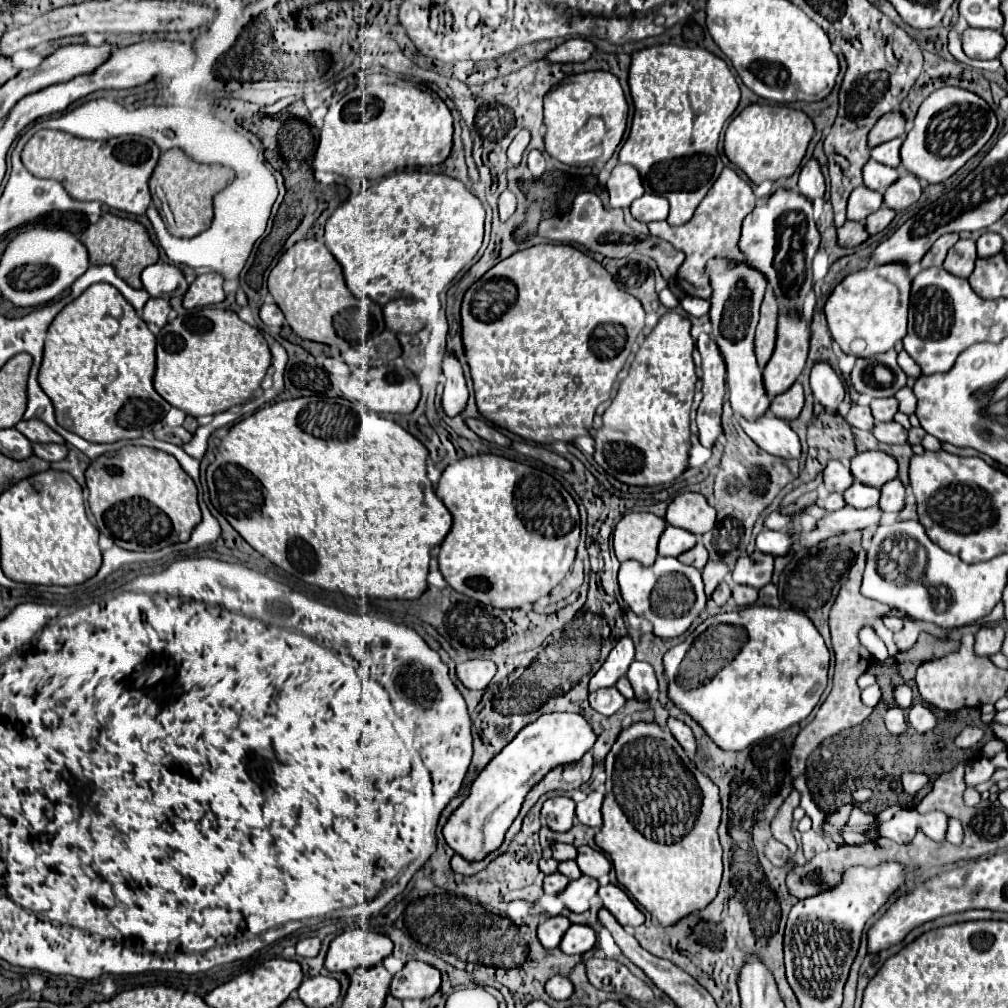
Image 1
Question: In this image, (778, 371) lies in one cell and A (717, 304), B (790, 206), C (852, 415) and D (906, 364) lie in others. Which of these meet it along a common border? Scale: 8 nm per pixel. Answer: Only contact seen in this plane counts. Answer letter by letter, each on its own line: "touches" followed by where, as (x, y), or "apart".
A: touches (763, 386)
B: touches (790, 316)
C: apart
D: apart

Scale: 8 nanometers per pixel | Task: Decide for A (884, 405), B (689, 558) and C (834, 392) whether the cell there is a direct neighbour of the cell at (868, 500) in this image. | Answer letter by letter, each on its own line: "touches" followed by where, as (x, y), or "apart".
A: apart
B: apart
C: apart

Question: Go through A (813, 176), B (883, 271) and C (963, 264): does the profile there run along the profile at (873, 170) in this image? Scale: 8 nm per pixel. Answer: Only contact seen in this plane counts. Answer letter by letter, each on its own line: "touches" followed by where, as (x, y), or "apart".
A: apart
B: apart
C: apart

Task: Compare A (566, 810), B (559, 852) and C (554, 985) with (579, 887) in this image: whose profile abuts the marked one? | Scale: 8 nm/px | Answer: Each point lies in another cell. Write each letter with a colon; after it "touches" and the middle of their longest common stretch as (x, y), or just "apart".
A: apart
B: apart
C: apart

